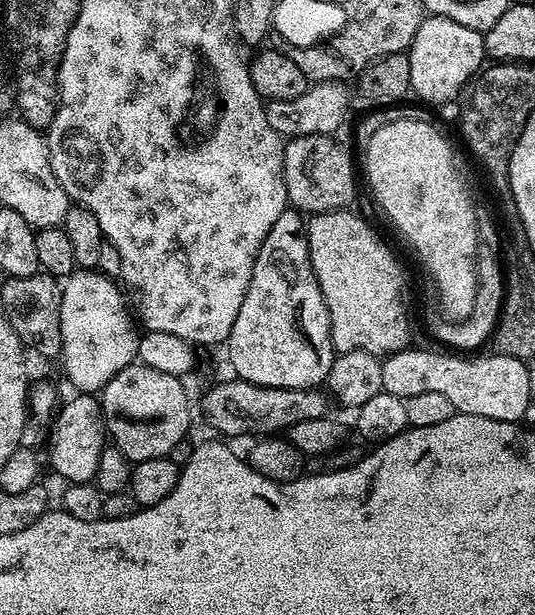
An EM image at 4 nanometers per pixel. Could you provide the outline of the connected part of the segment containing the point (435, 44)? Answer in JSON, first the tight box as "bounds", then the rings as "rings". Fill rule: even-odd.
{"bounds":[407,16,487,102],"rings":[[[436,16],[426,17],[421,23],[419,32],[415,32],[415,40],[409,45],[407,53],[411,64],[411,91],[425,102],[451,101],[465,85],[464,90],[470,85],[471,79],[482,69],[481,61],[486,61],[487,58],[482,31],[463,28],[463,24],[455,24],[455,20]]]}

